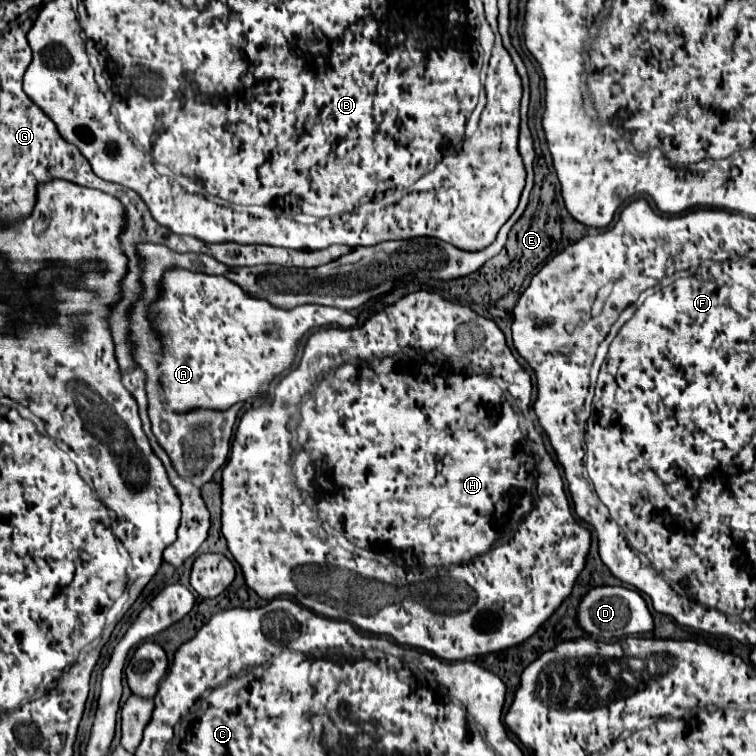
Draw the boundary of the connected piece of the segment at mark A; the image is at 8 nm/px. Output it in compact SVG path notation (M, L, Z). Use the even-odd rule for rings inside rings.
M169 270L161 282L161 298L151 306L155 326L163 340L163 360L161 360L161 382L165 388L167 408L177 412L187 412L191 408L213 408L225 410L237 402L255 398L267 390L267 382L291 366L297 340L311 328L339 324L341 328L355 326L355 316L345 310L303 304L293 310L275 308L265 300L247 296L237 284L223 276L209 276L189 270Z

